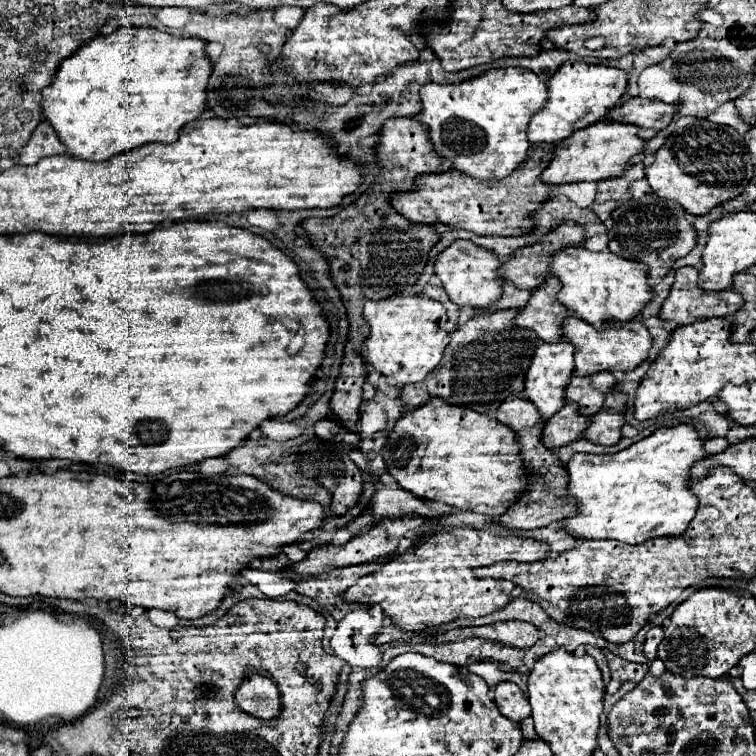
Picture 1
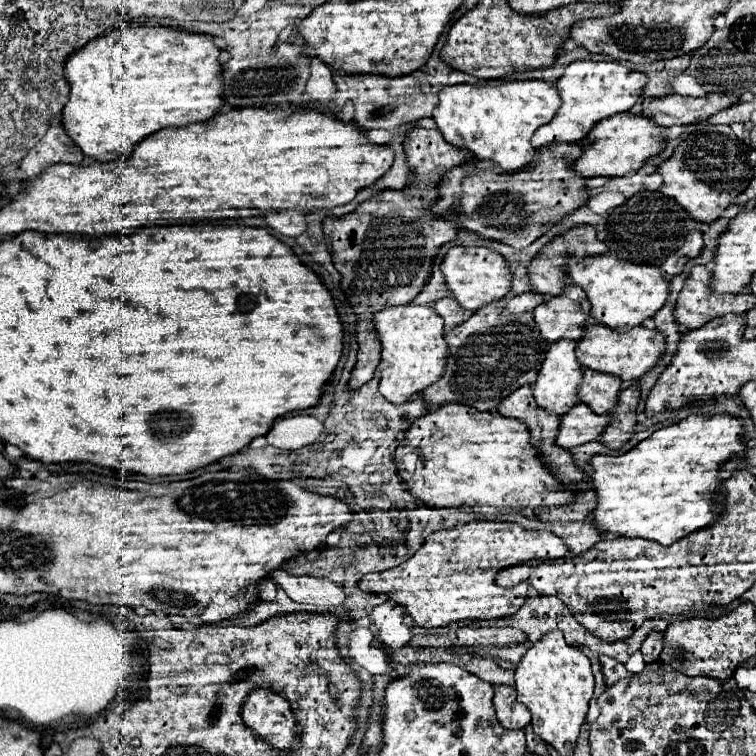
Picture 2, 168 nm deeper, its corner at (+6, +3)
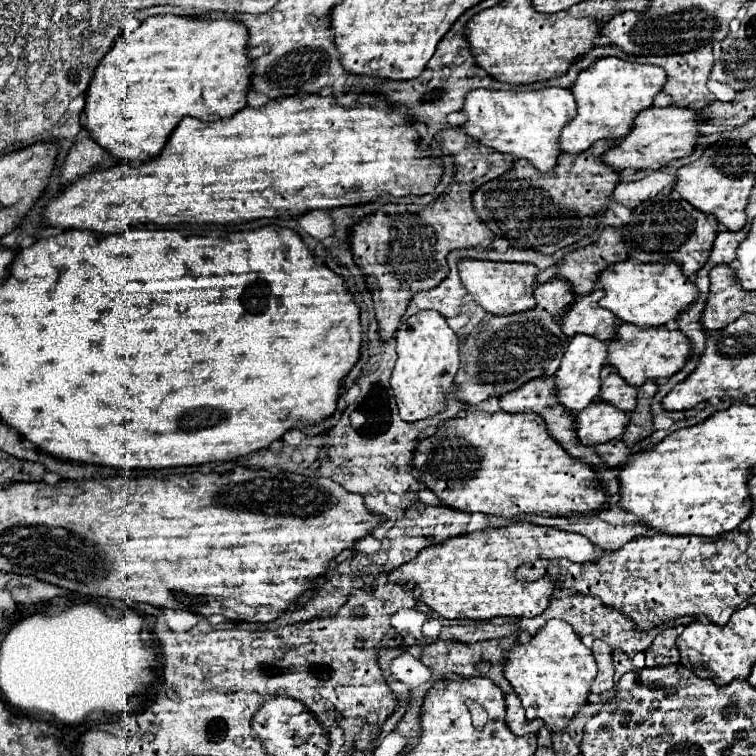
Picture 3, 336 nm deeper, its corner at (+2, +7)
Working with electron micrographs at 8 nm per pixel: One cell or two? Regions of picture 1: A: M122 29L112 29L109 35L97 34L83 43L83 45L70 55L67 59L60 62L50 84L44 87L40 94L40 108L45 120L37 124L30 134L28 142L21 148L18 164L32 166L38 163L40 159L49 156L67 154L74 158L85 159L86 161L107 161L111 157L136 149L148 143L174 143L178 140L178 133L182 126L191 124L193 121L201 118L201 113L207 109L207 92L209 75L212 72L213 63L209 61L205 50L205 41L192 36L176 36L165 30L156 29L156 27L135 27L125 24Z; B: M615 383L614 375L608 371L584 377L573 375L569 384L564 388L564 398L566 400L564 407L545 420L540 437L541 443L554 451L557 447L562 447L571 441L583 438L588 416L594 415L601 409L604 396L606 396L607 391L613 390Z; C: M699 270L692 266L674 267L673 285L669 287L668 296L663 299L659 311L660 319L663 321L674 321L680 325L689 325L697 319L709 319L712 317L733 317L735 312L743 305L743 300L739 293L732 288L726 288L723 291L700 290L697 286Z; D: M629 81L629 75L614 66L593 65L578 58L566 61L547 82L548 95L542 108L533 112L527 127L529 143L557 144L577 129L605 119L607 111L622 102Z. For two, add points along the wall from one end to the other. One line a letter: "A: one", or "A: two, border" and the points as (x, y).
A: two, border (44, 120), (53, 128), (66, 153)
B: two, border (566, 401), (568, 399), (571, 400), (586, 418)
C: one
D: one

